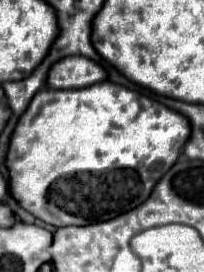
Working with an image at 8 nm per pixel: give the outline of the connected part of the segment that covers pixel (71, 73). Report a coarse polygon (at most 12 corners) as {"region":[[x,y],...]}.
{"region":[[87,57],[57,61],[49,89],[83,89],[107,81]]}

